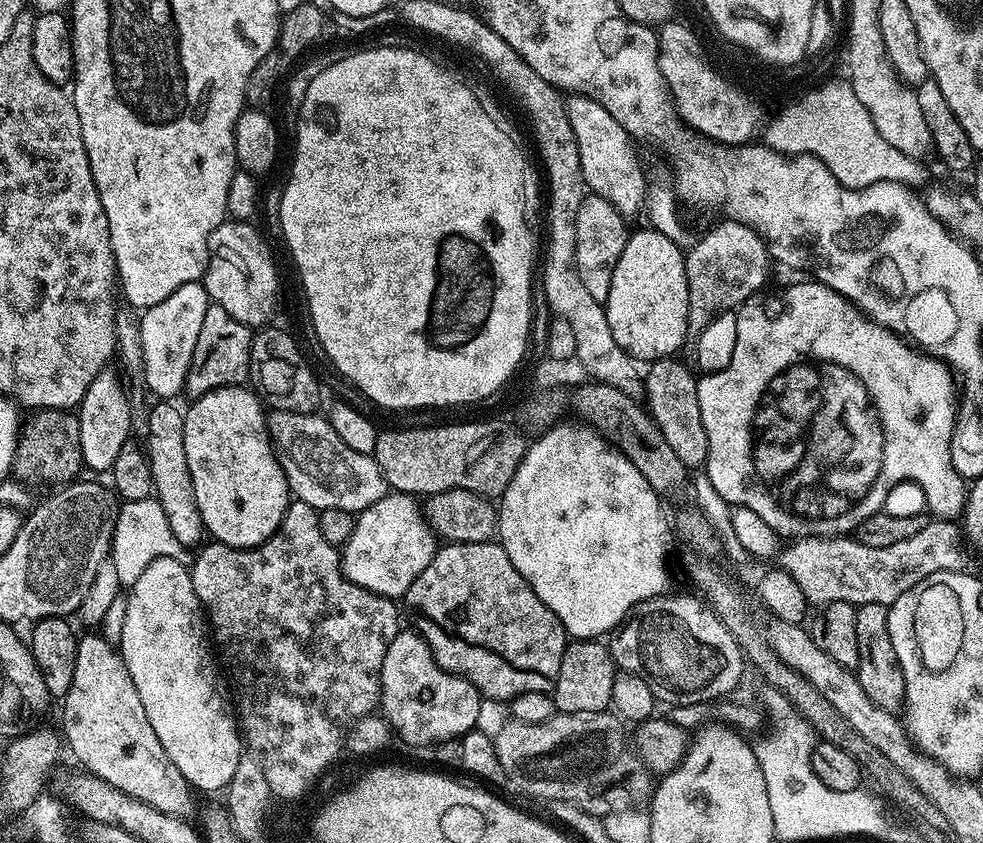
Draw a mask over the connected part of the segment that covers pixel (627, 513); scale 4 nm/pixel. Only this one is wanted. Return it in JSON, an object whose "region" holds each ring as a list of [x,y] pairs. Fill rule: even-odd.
{"region":[[[579,423],[558,424],[549,427],[545,436],[540,436],[533,444],[531,441],[527,445],[514,478],[504,487],[504,494],[498,500],[498,540],[504,545],[510,562],[514,562],[514,570],[518,570],[518,574],[526,578],[534,594],[538,594],[538,598],[542,598],[542,602],[546,602],[546,606],[554,610],[554,614],[562,622],[565,633],[578,640],[591,640],[603,637],[603,632],[611,633],[614,622],[623,620],[635,604],[663,597],[667,593],[664,591],[668,588],[668,520],[664,517],[663,506],[660,505],[661,493],[655,492],[650,482],[642,478],[638,466],[634,466],[630,458],[626,458],[608,440],[603,440],[591,426],[581,426]]]}

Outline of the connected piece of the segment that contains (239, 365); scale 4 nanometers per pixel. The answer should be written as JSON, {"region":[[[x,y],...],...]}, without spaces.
{"region":[[[209,303],[206,319],[202,321],[202,330],[198,333],[198,343],[194,345],[194,358],[190,362],[183,391],[195,398],[219,388],[247,385],[252,371],[250,350],[253,335],[253,329],[238,322],[238,318],[230,318],[230,314],[222,310],[222,306]]]}

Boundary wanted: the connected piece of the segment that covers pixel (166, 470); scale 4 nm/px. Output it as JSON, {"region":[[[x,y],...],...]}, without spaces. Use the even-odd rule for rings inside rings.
{"region":[[[157,399],[155,403],[148,412],[148,444],[146,440],[150,474],[154,478],[152,491],[177,541],[196,546],[205,539],[206,533],[202,514],[198,514],[198,502],[194,498],[194,482],[190,482],[190,466],[186,466],[184,412],[172,400]]]}

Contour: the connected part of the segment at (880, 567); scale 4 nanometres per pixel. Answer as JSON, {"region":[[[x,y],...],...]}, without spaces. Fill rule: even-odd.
{"region":[[[932,518],[928,524],[918,530],[918,534],[913,534],[910,538],[906,538],[903,542],[897,542],[895,546],[866,546],[861,540],[853,538],[851,535],[846,536],[801,536],[791,541],[792,545],[785,547],[779,553],[779,567],[785,568],[798,586],[802,586],[802,594],[806,594],[809,605],[823,606],[841,600],[842,602],[850,602],[857,606],[861,604],[887,604],[889,606],[897,600],[902,594],[906,594],[906,590],[910,590],[910,586],[918,586],[918,582],[922,582],[922,578],[926,578],[930,574],[938,574],[939,572],[958,572],[965,567],[964,565],[964,544],[966,548],[966,536],[962,531],[961,525],[952,518]]]}

